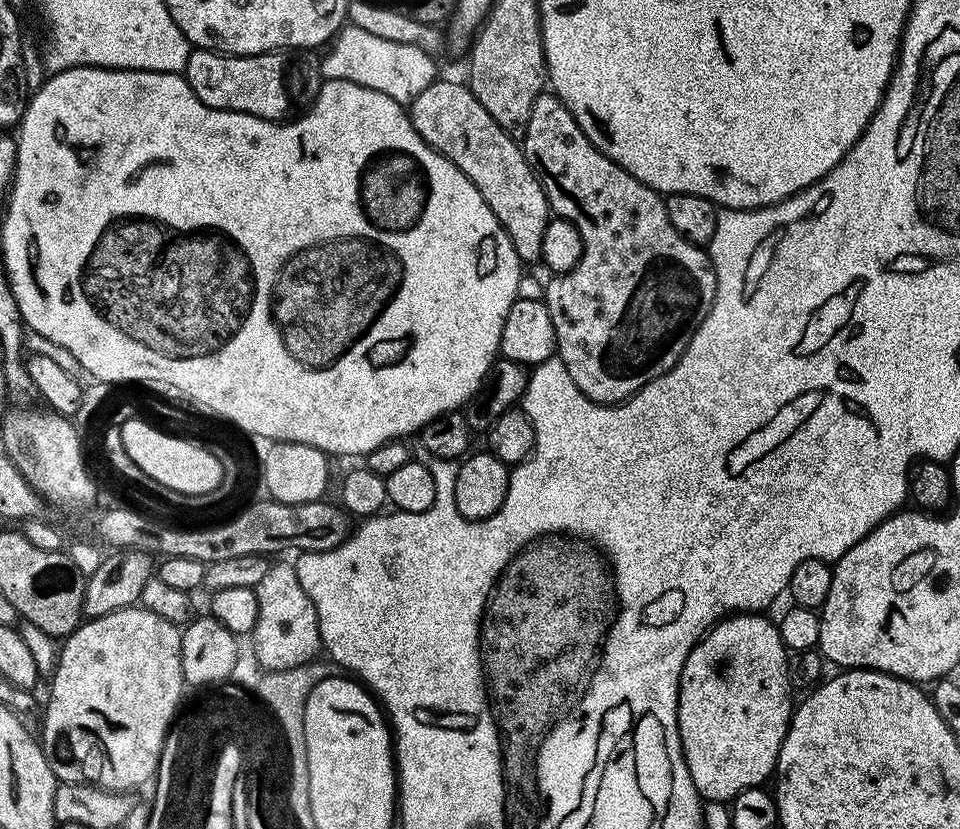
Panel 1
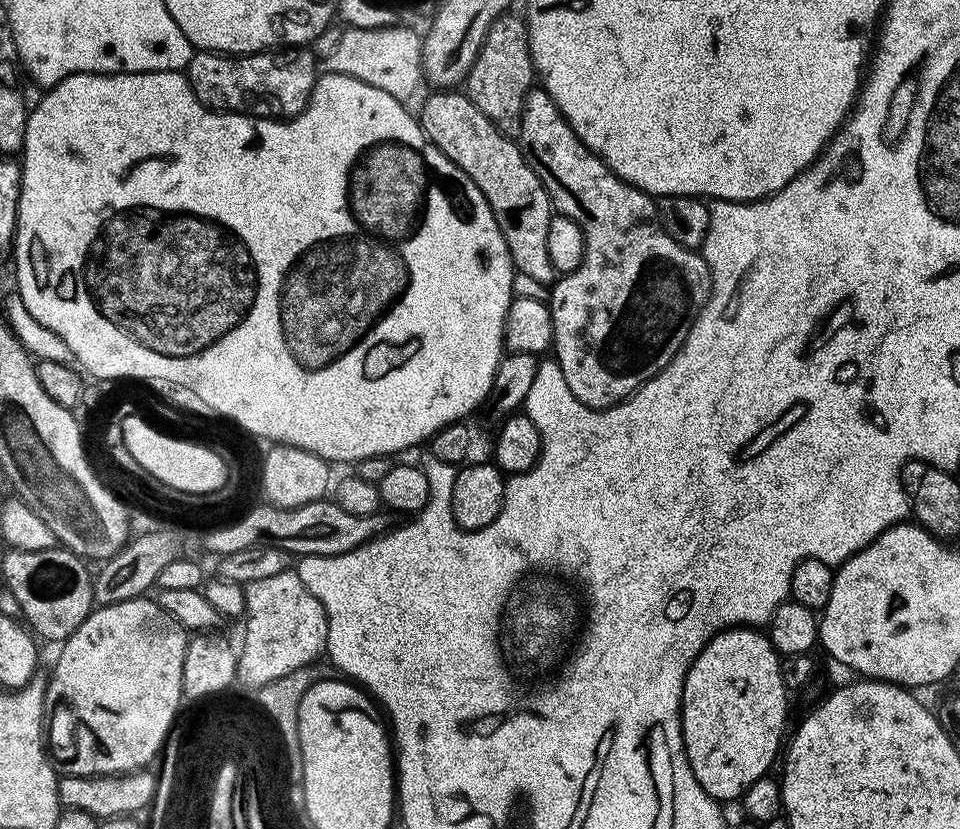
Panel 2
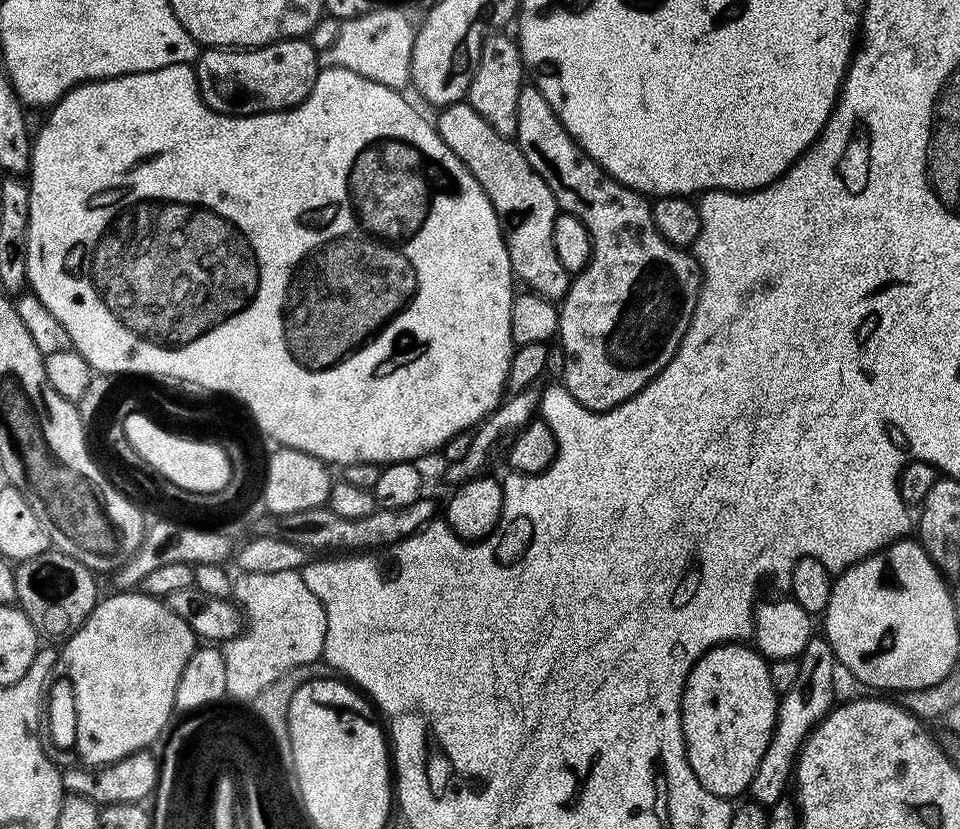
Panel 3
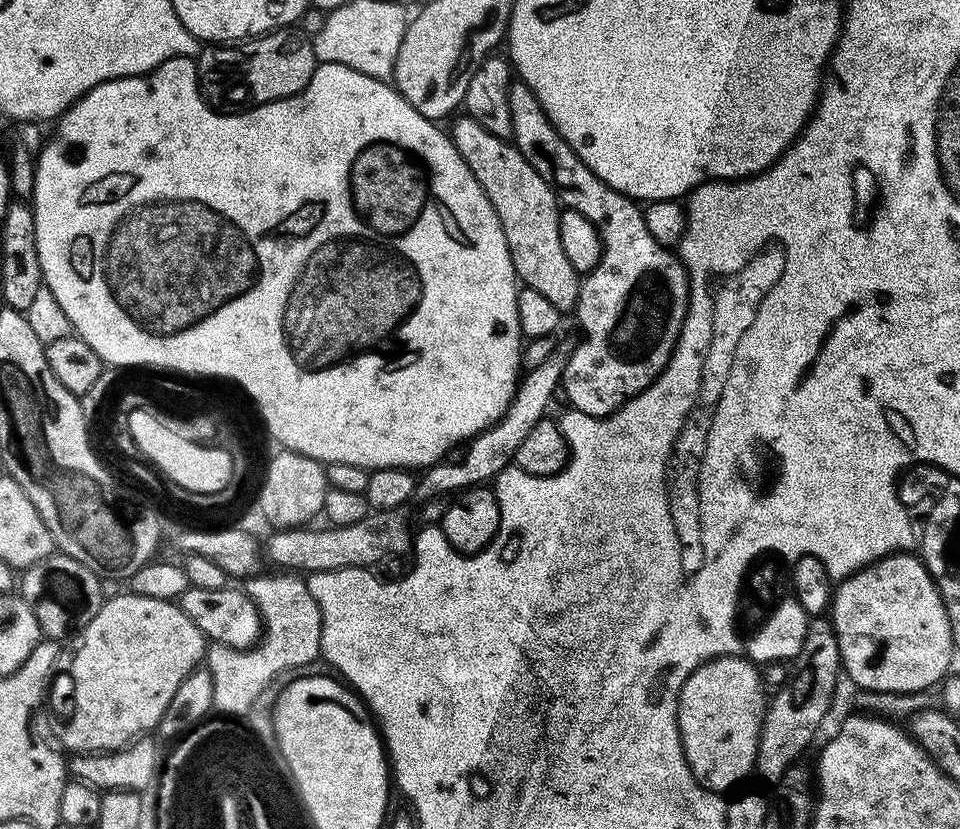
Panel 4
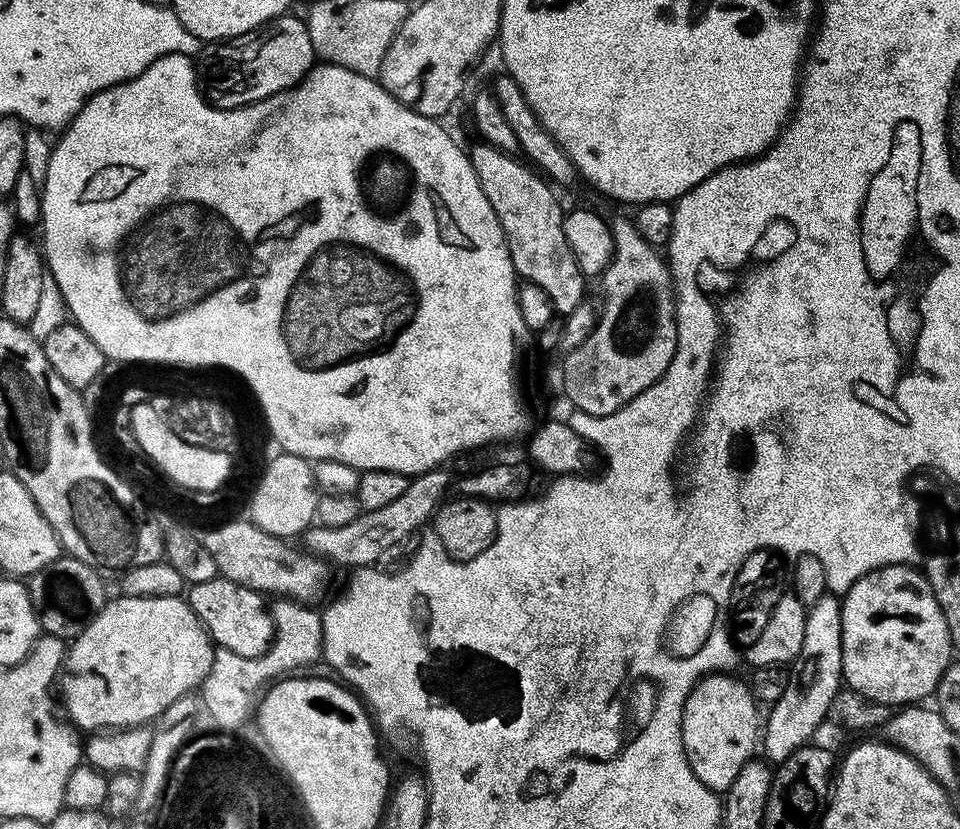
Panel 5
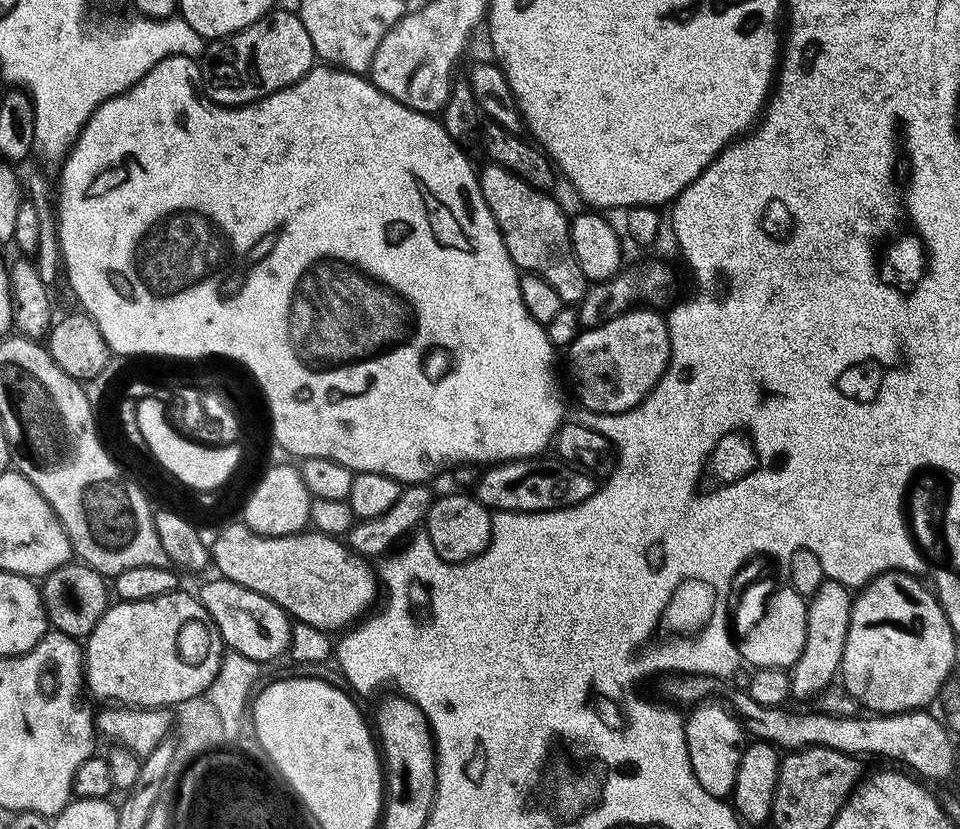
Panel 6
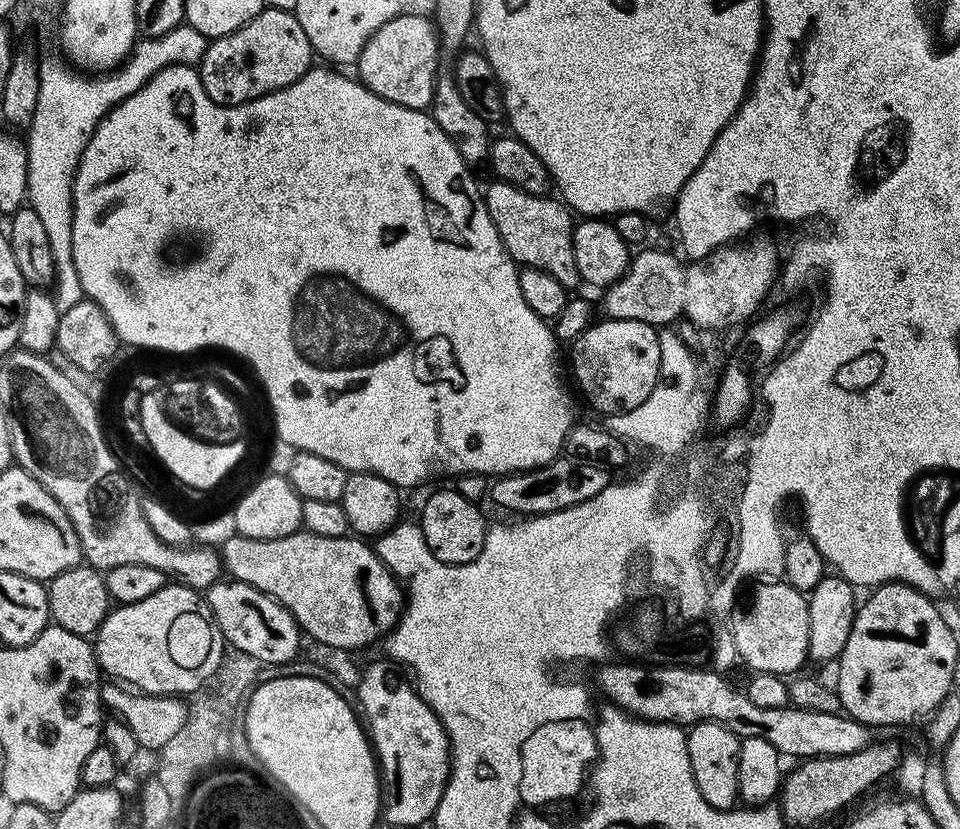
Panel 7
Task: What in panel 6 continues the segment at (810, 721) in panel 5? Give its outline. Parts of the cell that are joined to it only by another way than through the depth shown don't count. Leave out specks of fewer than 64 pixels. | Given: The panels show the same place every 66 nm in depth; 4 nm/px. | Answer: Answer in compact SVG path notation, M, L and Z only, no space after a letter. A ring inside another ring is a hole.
M825 578L822 586L808 600L808 629L806 630L806 646L802 646L802 654L798 662L792 665L791 699L808 700L819 697L820 693L837 679L840 663L844 657L846 634L850 626L853 597L849 589L838 582Z

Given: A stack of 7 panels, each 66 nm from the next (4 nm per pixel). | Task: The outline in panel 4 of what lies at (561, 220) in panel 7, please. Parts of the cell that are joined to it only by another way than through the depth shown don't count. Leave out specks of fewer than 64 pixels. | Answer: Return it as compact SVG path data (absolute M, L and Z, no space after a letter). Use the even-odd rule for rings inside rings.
M466 114L461 120L451 121L450 135L452 144L462 154L462 162L470 166L470 174L482 186L498 222L502 222L502 234L506 234L506 246L510 250L510 262L516 271L516 279L523 287L538 290L562 314L573 311L580 293L581 273L570 266L566 253L562 251L562 237L558 234L558 222L562 211L556 199L555 191L522 158L515 143L494 138L490 130L482 130L474 118Z

